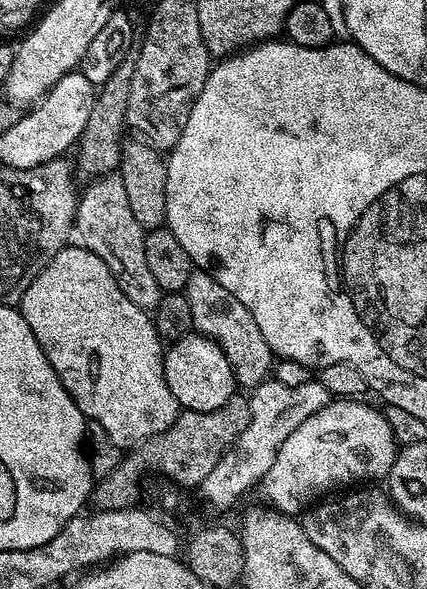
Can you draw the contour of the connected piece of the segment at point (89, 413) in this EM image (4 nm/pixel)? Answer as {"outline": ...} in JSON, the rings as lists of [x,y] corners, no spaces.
{"outline":[[[68,244],[25,288],[22,300],[17,304],[25,324],[33,328],[37,344],[45,352],[53,372],[69,392],[69,396],[81,408],[84,419],[96,422],[102,433],[120,448],[135,448],[155,434],[165,432],[179,419],[181,407],[163,375],[164,339],[159,337],[152,315],[137,308],[117,284],[113,272],[81,244]]]}

